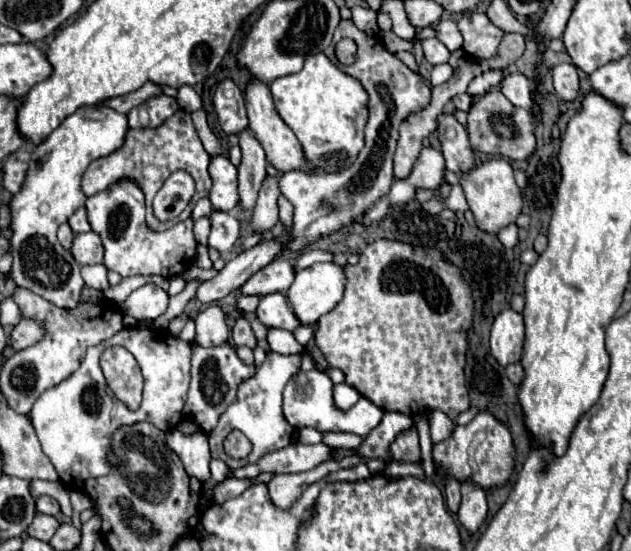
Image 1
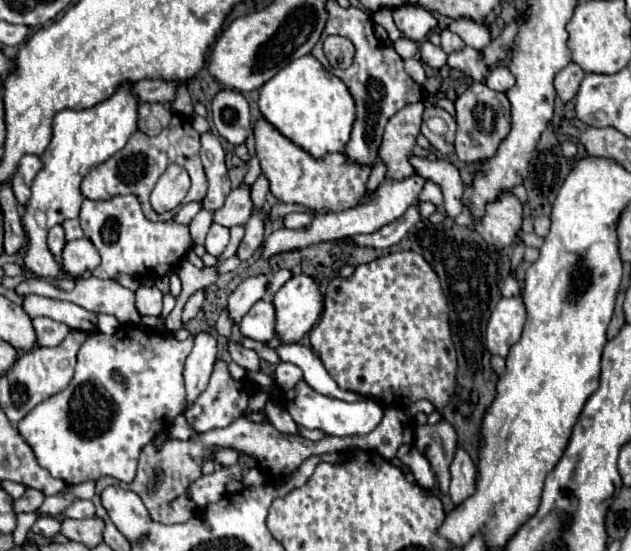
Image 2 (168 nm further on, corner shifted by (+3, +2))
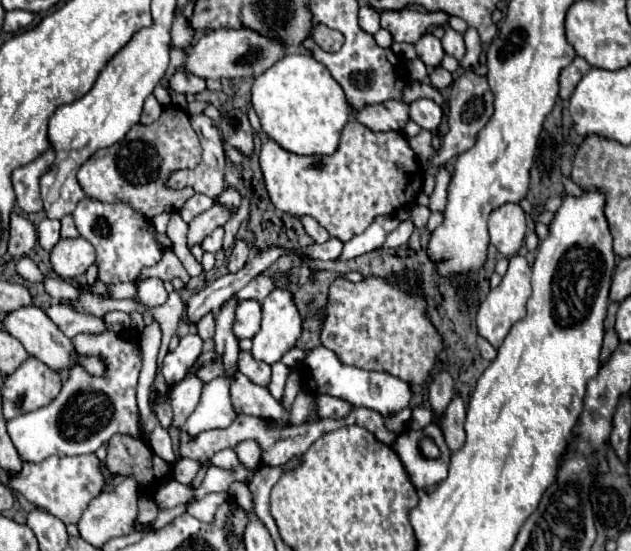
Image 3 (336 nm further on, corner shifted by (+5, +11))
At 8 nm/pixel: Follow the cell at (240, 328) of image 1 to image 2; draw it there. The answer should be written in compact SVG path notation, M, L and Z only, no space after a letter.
M238 342L228 344L228 350L230 350L232 360L234 360L236 364L240 364L246 372L256 372L256 370L260 370L260 356L258 356L254 350L242 348Z

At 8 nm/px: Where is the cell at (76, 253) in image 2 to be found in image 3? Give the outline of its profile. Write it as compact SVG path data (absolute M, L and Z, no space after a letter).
M84 237L60 239L50 255L52 269L64 279L74 279L96 261L96 251Z

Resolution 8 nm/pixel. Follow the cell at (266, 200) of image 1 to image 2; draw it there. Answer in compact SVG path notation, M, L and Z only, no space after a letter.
M254 210L252 212L248 224L244 226L246 228L246 234L244 234L244 238L242 238L242 242L240 242L238 250L236 250L236 256L240 260L252 258L252 254L260 248L262 238L264 238L264 218L266 216L264 216L262 210Z

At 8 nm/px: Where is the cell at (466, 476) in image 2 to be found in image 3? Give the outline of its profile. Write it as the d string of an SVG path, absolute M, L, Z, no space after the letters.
M456 395L452 399L452 403L446 409L444 419L440 421L442 431L444 431L444 439L450 451L458 451L462 449L464 441L466 441L466 431L464 431L464 419L466 419L466 407L462 403L462 399Z

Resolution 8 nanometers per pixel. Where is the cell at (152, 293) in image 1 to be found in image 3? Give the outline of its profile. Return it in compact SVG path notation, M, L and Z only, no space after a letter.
M144 279L138 289L138 297L140 297L140 303L144 303L146 307L158 307L166 303L168 293L160 279Z

